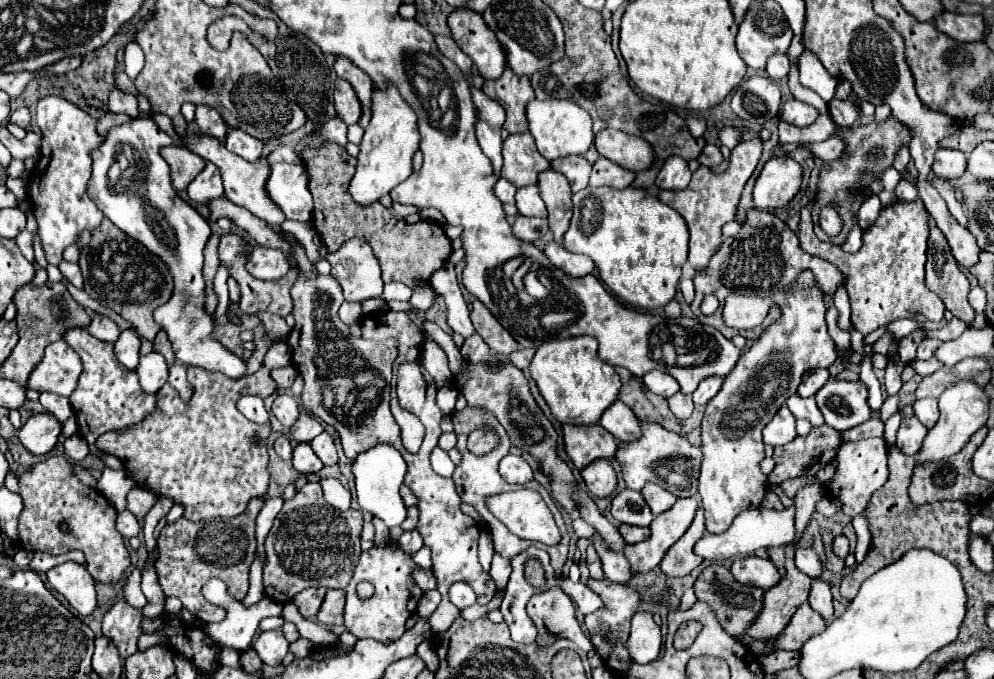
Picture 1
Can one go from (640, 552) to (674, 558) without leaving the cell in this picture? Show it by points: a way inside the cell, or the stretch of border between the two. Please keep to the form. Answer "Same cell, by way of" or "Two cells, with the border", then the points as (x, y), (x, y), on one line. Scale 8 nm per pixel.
Two cells, with the border (659, 566), (665, 553), (687, 532), (700, 506)

